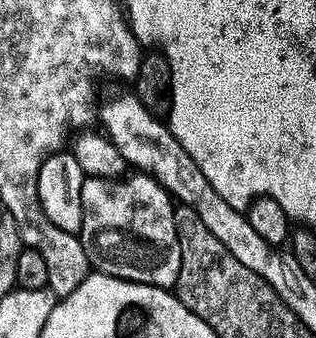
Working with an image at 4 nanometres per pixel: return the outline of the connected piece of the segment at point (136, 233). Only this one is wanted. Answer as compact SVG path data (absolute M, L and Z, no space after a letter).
M137 172L133 175L134 178L125 176L120 180L86 177L81 193L83 224L79 237L89 254L89 261L94 271L152 286L176 287L181 268L181 237L177 234L173 215L174 199L148 174Z

